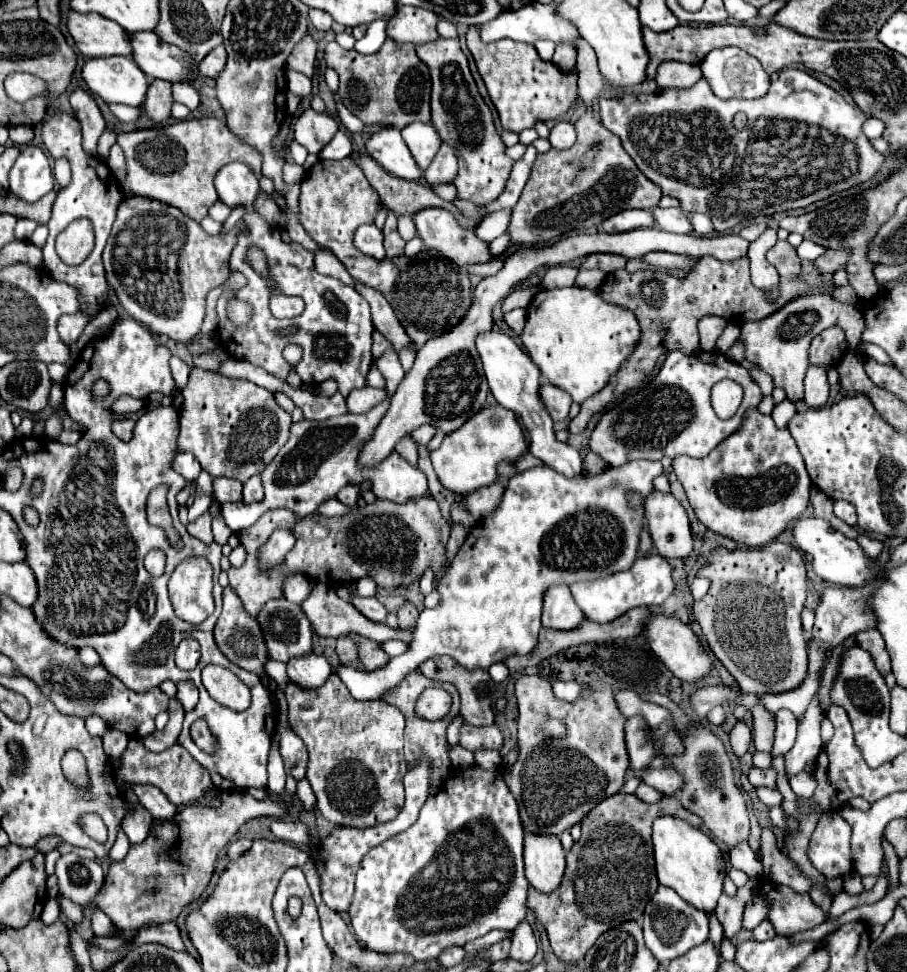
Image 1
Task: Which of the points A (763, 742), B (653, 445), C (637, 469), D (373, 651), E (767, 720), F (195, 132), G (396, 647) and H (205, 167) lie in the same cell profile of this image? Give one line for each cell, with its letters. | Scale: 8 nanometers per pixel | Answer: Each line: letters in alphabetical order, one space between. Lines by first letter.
A E
B
C
D
F H
G

